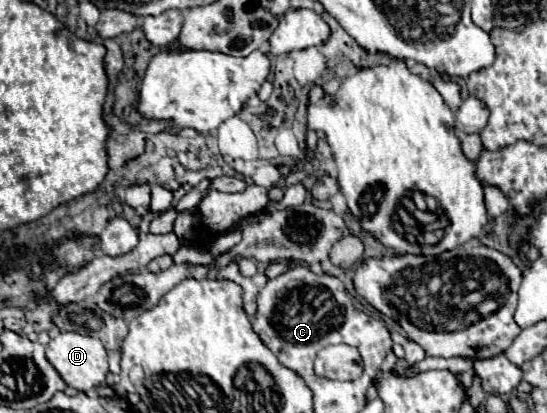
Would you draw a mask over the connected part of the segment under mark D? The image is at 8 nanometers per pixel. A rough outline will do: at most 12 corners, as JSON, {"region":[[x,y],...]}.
{"region":[[59,333],[47,359],[77,391],[105,385],[107,349],[95,337]]}

